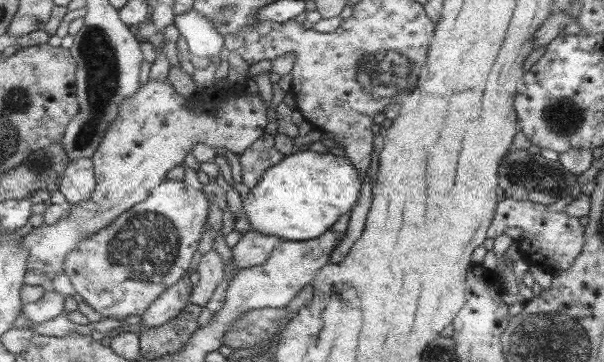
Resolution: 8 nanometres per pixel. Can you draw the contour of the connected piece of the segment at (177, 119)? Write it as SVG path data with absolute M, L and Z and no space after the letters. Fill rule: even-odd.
M149 79L145 84L140 83L137 93L133 97L125 99L117 120L107 128L105 137L101 139L97 151L91 157L97 174L97 187L95 187L91 199L81 200L75 206L68 206L69 214L67 216L59 218L55 224L44 223L21 238L23 249L30 250L27 268L37 271L49 279L55 279L57 275L61 275L66 268L66 258L76 249L79 241L97 233L99 229L106 228L121 213L125 213L134 205L145 201L165 179L165 173L169 169L173 169L177 165L181 166L185 155L191 151L193 143L197 143L197 141L206 143L215 151L217 148L225 148L237 155L247 151L265 133L269 117L267 117L267 107L261 101L261 94L249 95L249 93L245 93L245 86L247 85L243 82L240 82L239 85L227 85L226 81L222 87L219 87L215 81L210 87L197 86L193 94L185 97L177 93L168 79L163 81ZM187 102L195 102L199 111L191 112L185 106Z

